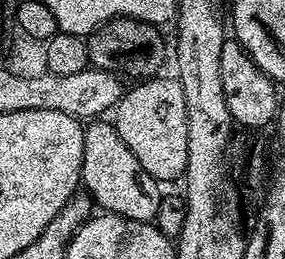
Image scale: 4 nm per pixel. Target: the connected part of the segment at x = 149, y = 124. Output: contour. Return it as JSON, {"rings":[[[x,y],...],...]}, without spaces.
{"rings":[[[153,75],[148,79],[141,79],[136,82],[134,89],[126,88],[118,99],[115,108],[111,113],[111,124],[117,129],[119,139],[123,139],[123,143],[127,143],[127,147],[131,147],[131,155],[135,155],[135,159],[139,159],[139,163],[143,163],[143,171],[147,171],[147,175],[151,175],[159,183],[166,183],[165,181],[173,181],[184,174],[187,167],[187,103],[183,103],[183,87],[177,81],[176,76],[169,75],[169,77],[157,77],[161,75]]]}

